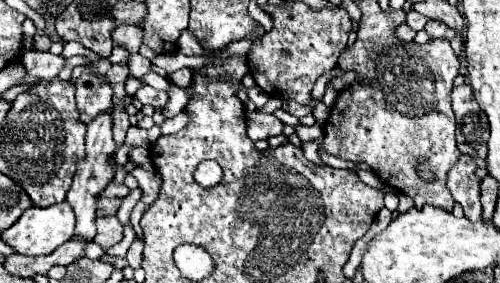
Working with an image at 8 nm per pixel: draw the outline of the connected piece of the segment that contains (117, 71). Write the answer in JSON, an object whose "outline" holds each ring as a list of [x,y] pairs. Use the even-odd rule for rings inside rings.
{"outline":[[[112,64],[112,68],[102,74],[108,78],[108,82],[112,82],[112,88],[114,88],[114,98],[120,98],[120,94],[124,94],[124,82],[128,78],[128,66],[126,64]]]}

